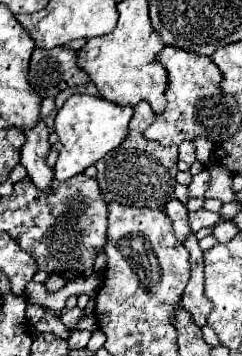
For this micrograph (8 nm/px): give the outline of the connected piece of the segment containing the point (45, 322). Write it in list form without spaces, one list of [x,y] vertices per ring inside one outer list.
[[[50,310],[46,312],[46,316],[42,316],[42,320],[38,324],[32,326],[32,334],[36,334],[36,332],[50,332],[50,334],[62,338],[62,340],[68,340],[68,336],[70,336],[68,328]]]

